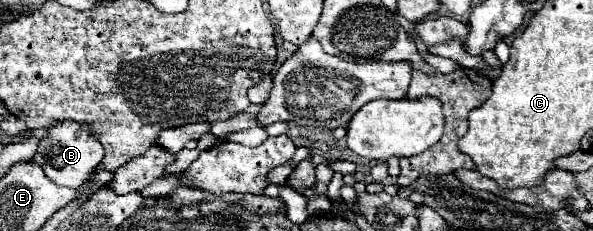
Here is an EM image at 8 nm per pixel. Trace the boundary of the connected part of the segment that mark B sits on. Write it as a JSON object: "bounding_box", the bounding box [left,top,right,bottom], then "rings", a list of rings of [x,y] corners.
{"bounding_box":[34,122,104,188],"rings":[[[58,122],[54,128],[48,130],[48,138],[40,140],[40,146],[34,154],[34,160],[42,166],[46,176],[58,186],[68,188],[80,188],[84,182],[88,182],[94,168],[102,162],[102,158],[104,158],[102,144],[88,132],[88,128],[82,128],[78,122]]]}

